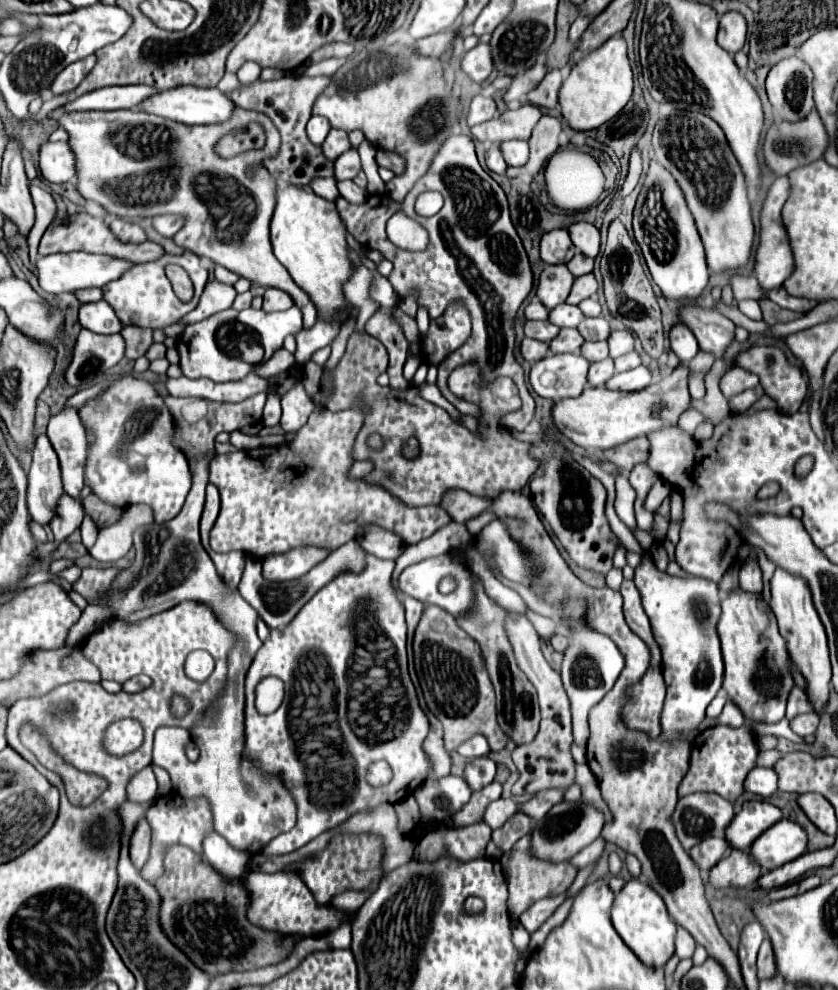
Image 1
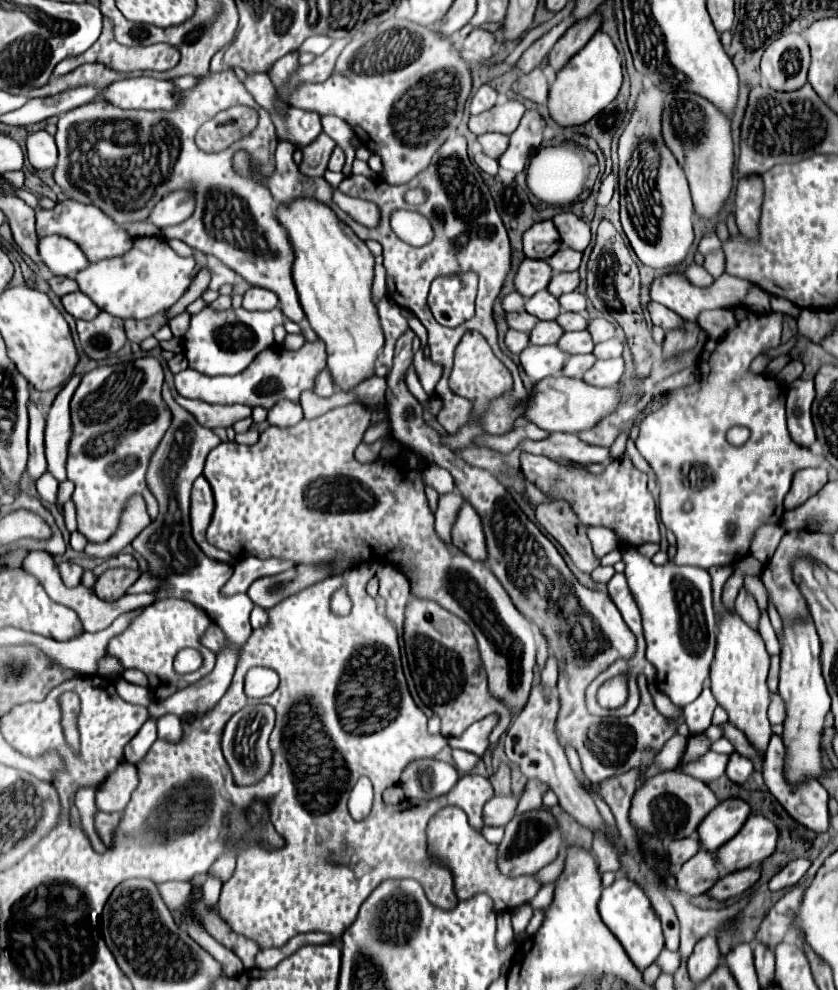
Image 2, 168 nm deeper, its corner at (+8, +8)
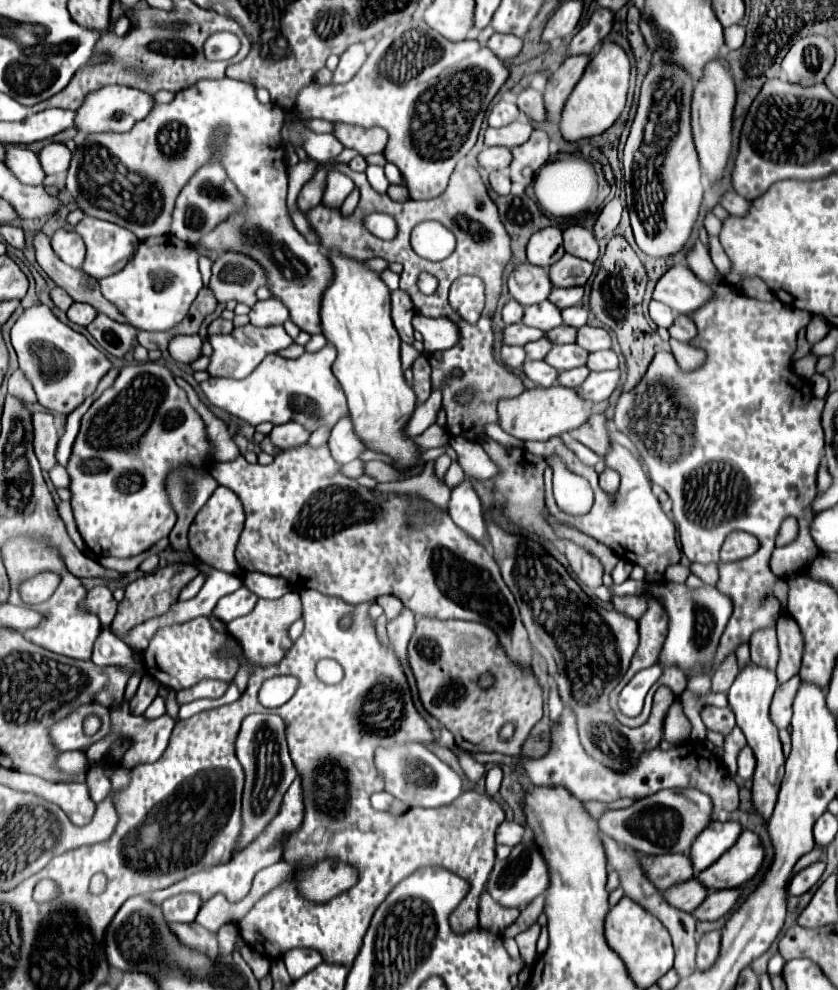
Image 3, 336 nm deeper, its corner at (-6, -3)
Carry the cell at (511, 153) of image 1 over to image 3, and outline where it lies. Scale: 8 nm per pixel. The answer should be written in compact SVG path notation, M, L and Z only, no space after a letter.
M484 147L478 153L478 163L484 169L504 169L512 161L512 153L506 147Z

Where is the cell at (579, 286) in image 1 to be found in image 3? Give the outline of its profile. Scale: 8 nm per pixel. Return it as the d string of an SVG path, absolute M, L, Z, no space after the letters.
M568 287L568 289L552 289L548 301L554 303L556 307L560 309L566 309L566 307L574 307L574 305L580 305L582 303L582 295L584 295L584 289L582 287Z

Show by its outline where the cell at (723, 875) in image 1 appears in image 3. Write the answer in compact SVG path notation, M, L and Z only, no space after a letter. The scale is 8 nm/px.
M694 877L688 883L678 883L678 885L670 887L662 895L664 895L664 899L668 899L668 903L672 903L672 907L690 913L706 899L706 893L708 893L706 887Z

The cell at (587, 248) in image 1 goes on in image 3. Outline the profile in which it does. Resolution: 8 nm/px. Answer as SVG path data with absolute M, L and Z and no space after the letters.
M572 225L568 229L564 229L564 249L566 253L586 259L590 263L594 263L598 259L598 241L594 237L594 233L586 227L580 225Z

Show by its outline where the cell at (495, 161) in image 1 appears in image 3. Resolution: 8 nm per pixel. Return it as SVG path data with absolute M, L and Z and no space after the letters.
M492 171L490 173L490 187L498 195L508 195L510 193L510 177L506 171Z

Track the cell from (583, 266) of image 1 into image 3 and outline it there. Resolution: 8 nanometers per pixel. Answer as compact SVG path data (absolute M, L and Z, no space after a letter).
M564 255L560 261L556 261L550 267L550 279L554 287L574 287L574 285L584 285L588 277L592 275L592 263L582 261L572 255Z

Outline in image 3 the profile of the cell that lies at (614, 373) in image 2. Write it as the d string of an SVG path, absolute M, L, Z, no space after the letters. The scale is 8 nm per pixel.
M619 369L590 373L586 377L586 381L576 389L576 393L586 403L598 403L598 401L608 399L612 395L612 391L618 387L618 383L620 383Z

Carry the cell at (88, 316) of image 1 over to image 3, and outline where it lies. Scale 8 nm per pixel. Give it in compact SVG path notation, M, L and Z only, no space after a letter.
M72 303L72 307L66 311L66 315L68 315L68 319L70 319L72 323L86 327L86 325L90 325L92 319L96 317L96 309L92 309L92 307L86 305L86 303Z

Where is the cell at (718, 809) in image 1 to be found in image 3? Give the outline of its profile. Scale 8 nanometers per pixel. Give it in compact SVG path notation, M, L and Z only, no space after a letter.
M662 789L652 797L634 801L626 809L606 811L600 817L598 827L604 835L616 839L618 843L628 845L638 853L688 855L696 835L710 823L710 815L712 815L712 803L708 795L694 789Z

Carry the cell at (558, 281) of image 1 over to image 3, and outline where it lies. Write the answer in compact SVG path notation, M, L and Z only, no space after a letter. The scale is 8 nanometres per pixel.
M522 263L508 275L508 291L520 305L528 307L546 301L552 291L552 283L546 269Z

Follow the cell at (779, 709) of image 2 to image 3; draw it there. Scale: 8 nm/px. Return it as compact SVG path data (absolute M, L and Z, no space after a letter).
M792 677L790 681L778 685L772 707L770 707L770 719L778 729L786 729L792 719L792 699L796 695L796 687L800 685L800 677Z

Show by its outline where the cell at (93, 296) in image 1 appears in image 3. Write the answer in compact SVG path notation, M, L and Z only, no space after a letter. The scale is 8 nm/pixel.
M56 287L56 289L50 291L50 299L52 299L52 303L54 303L60 311L66 311L66 309L74 303L72 297L70 297L64 289L60 289L60 287Z

